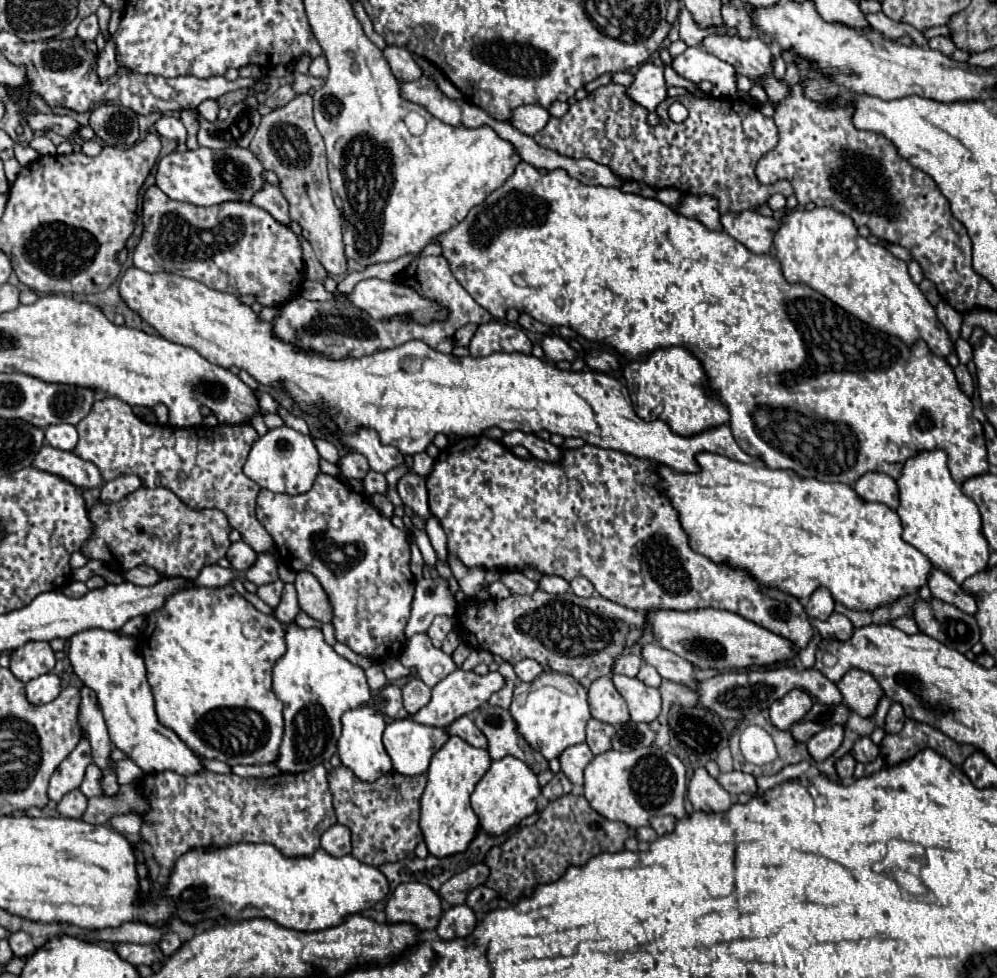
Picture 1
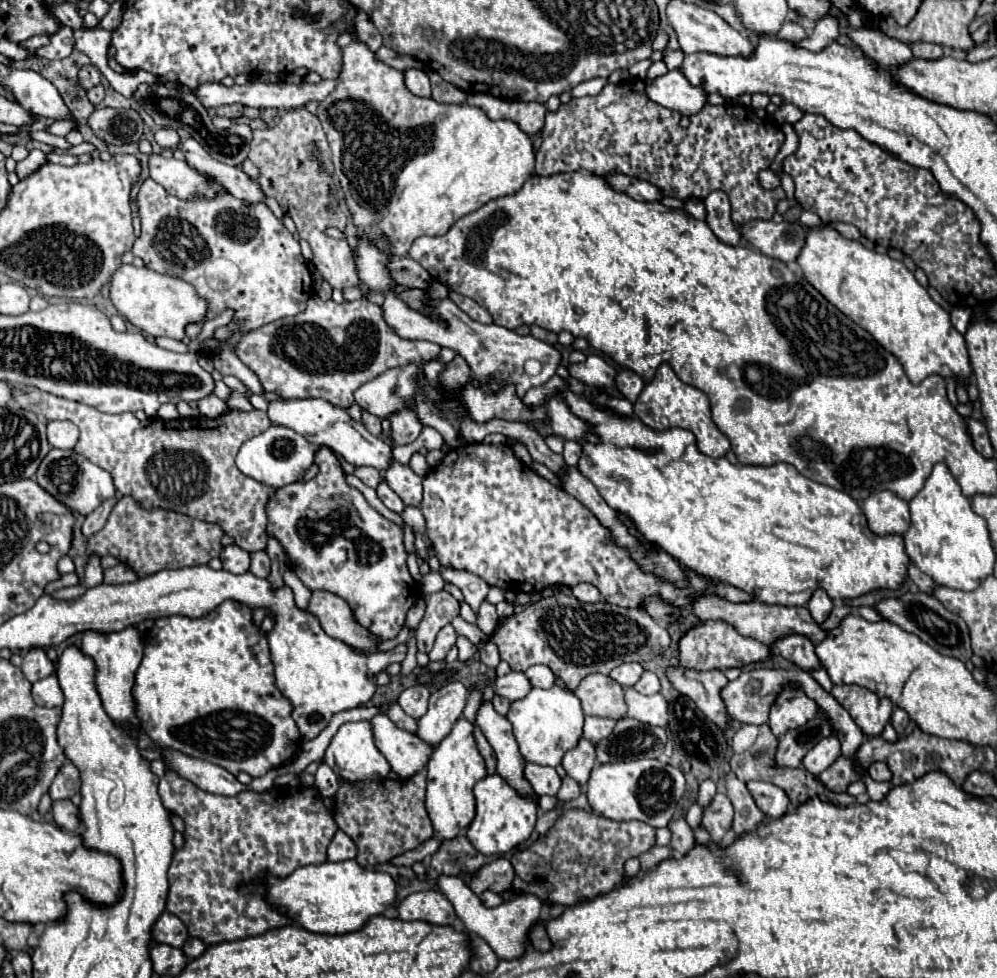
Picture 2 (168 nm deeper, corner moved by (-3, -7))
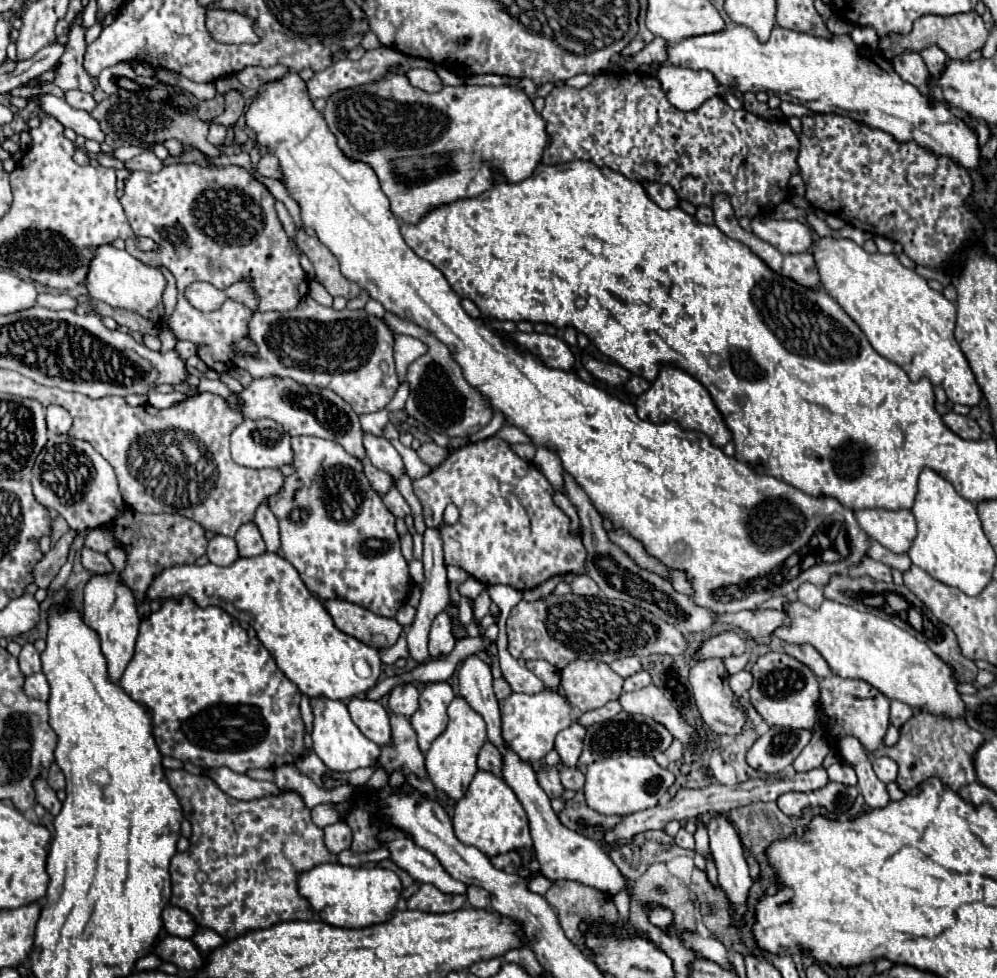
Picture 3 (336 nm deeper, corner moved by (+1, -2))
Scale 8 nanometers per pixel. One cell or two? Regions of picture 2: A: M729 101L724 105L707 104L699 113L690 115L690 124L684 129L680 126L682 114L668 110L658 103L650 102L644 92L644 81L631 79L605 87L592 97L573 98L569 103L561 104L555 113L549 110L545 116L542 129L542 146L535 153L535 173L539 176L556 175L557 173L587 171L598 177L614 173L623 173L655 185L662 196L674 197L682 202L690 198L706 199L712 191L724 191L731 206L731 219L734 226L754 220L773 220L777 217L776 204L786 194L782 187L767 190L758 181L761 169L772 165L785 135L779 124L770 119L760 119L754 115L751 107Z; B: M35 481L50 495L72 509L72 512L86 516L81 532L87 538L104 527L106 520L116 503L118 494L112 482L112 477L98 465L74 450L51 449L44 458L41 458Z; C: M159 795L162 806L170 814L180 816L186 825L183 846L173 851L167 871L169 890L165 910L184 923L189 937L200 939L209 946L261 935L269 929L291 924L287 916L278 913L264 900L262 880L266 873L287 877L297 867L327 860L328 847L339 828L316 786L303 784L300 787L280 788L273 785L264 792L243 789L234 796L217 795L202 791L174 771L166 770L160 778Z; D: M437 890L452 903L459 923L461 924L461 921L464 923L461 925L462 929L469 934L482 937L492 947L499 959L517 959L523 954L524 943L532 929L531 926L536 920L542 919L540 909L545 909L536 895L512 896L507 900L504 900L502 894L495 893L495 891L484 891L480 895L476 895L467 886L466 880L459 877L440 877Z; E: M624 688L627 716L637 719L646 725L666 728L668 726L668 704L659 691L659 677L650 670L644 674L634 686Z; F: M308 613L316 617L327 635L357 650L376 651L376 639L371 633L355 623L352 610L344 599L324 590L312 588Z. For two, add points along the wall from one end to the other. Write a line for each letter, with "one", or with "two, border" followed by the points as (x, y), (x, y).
A: one
B: two, border (117, 496), (105, 498), (86, 516)
C: one
D: two, border (479, 895), (479, 900), (489, 907), (496, 906), (505, 900)
E: two, border (633, 688), (644, 694), (658, 693)
F: one

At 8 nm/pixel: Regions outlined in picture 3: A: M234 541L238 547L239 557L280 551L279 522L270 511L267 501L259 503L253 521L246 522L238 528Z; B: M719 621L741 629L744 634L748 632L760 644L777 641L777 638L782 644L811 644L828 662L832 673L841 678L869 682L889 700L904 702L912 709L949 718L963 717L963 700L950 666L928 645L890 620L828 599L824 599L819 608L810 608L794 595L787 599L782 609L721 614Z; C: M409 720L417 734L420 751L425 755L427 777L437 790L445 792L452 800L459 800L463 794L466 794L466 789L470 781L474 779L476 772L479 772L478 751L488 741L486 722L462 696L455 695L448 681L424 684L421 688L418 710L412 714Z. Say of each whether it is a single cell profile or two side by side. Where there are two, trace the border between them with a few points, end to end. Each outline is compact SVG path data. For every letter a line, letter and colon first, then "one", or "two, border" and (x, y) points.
A: two, border (253, 520), (261, 536), (267, 551)
B: two, border (781, 609), (787, 622), (780, 625), (772, 633), (774, 639)
C: two, border (455, 695), (446, 708), (448, 720), (445, 728), (431, 742), (425, 755)

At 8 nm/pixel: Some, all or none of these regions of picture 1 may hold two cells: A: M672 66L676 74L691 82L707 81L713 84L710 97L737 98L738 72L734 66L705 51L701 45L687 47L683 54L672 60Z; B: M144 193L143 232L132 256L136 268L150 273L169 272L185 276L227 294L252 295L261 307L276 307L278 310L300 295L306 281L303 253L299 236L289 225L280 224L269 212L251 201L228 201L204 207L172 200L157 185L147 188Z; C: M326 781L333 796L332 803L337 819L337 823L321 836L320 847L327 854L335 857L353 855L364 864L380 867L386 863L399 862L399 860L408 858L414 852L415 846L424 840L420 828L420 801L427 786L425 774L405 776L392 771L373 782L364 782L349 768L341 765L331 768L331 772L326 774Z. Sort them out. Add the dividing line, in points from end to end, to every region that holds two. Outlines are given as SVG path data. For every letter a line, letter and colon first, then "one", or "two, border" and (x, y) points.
A: one
B: one
C: two, border (337, 823), (342, 823), (350, 832), (352, 854)

